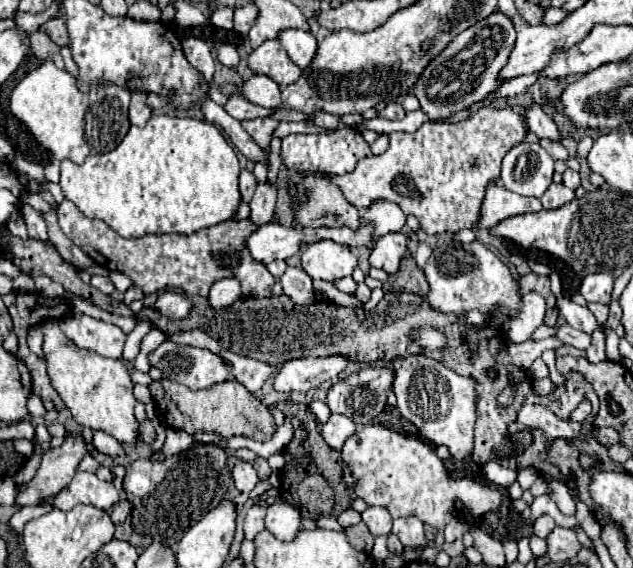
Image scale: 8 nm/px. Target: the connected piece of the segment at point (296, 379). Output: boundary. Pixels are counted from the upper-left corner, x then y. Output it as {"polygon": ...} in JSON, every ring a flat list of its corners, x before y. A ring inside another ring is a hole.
{"polygon":[[345,356,289,360,279,368,273,386,277,392,307,392,337,378,347,364]]}

